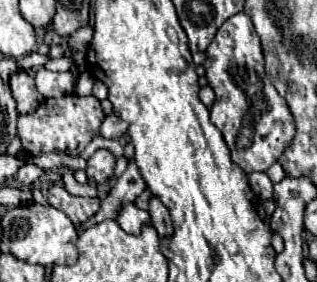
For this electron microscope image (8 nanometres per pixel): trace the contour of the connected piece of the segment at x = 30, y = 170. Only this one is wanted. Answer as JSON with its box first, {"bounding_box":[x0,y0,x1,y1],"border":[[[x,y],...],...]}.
{"bounding_box":[17,164,43,186],"border":[[[25,164],[21,170],[19,170],[19,174],[17,174],[17,178],[19,178],[19,182],[23,184],[23,186],[31,186],[35,180],[39,180],[39,176],[43,174],[43,170],[39,170],[35,164]]]}

